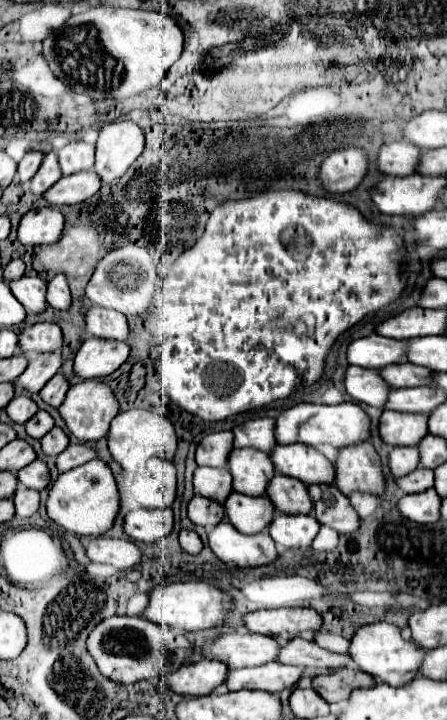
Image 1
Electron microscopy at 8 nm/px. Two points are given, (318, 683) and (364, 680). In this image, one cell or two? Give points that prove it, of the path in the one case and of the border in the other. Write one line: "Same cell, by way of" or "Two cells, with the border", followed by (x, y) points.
Same cell, by way of (344, 674), (357, 681)

